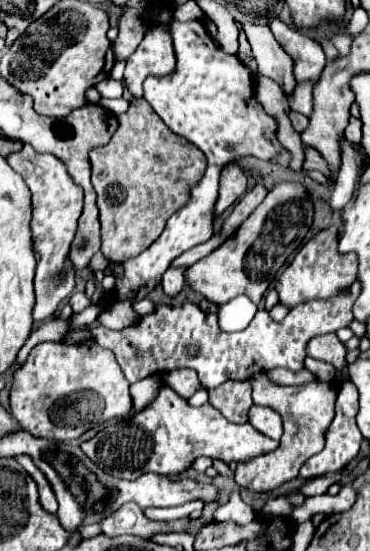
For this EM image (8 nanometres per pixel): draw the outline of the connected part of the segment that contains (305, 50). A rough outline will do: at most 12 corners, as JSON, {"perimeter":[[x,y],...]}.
{"perimeter":[[269,23],[277,43],[293,57],[299,83],[321,77],[325,53],[317,41]]}

